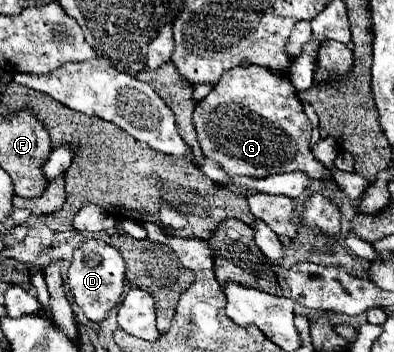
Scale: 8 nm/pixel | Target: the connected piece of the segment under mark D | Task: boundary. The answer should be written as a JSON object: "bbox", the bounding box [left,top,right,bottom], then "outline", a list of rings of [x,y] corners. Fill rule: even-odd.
{"bbox":[68,240,126,324],"outline":[[[86,240],[72,254],[72,264],[68,268],[68,288],[76,302],[76,306],[86,314],[88,320],[100,324],[108,318],[110,310],[120,304],[124,292],[126,276],[124,276],[124,260],[116,248],[108,246],[102,240]]]}

